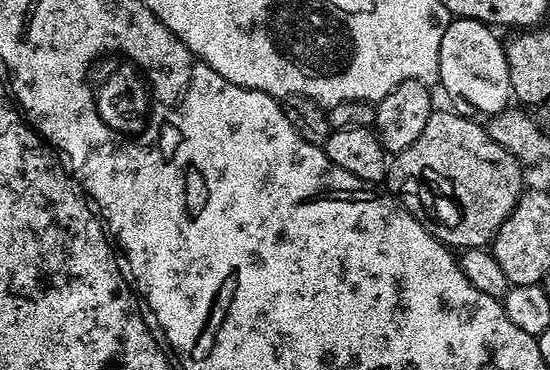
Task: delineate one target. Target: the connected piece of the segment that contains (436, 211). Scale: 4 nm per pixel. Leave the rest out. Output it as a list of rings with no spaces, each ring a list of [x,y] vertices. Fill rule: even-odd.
[[[440,108],[433,109],[430,120],[426,120],[426,128],[422,128],[422,136],[418,136],[418,140],[414,140],[414,144],[410,144],[410,148],[406,148],[401,154],[395,155],[387,163],[386,190],[405,210],[409,210],[434,237],[443,242],[445,246],[449,248],[457,248],[456,246],[460,246],[459,248],[484,248],[496,237],[498,228],[502,228],[506,216],[510,216],[510,212],[514,212],[521,194],[526,189],[523,174],[525,171],[522,169],[520,161],[506,148],[502,148],[502,144],[495,142],[481,123],[479,126],[478,123],[471,122],[471,117],[465,116],[460,112],[453,113],[451,114],[448,110],[440,110]]]

